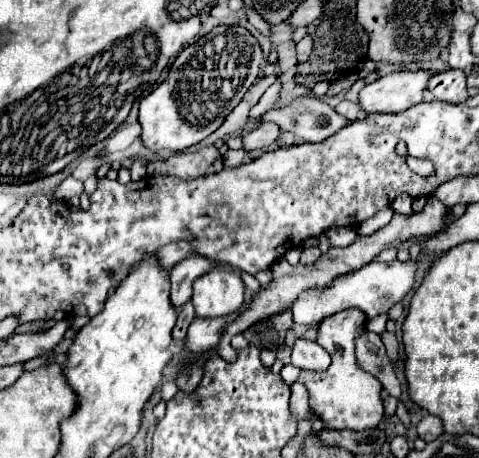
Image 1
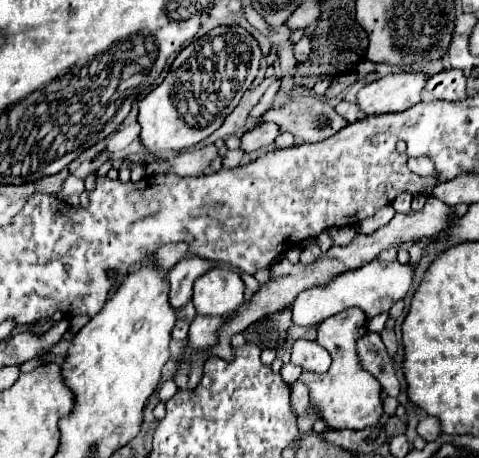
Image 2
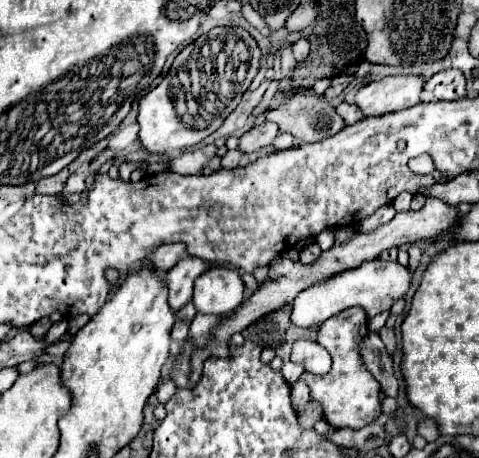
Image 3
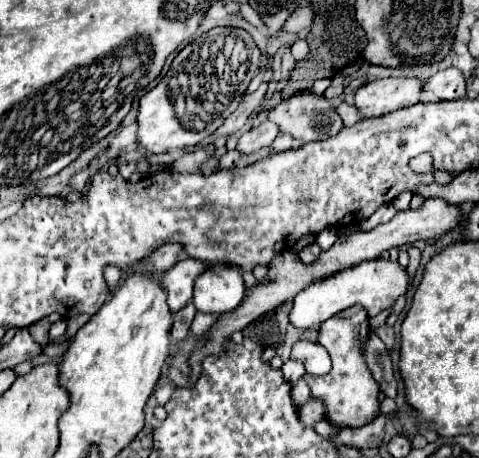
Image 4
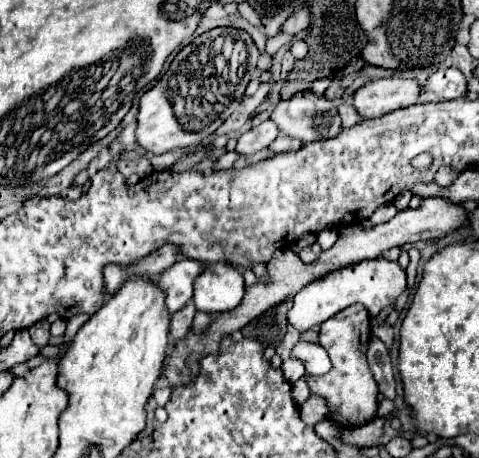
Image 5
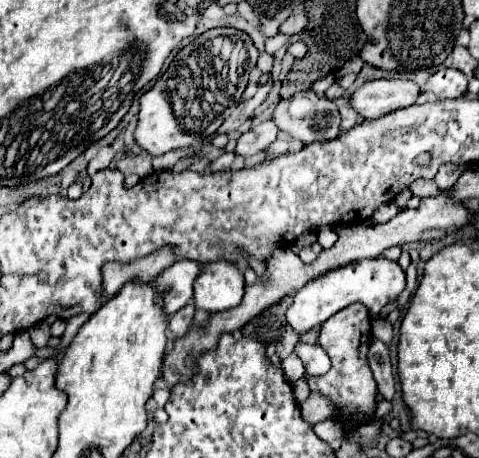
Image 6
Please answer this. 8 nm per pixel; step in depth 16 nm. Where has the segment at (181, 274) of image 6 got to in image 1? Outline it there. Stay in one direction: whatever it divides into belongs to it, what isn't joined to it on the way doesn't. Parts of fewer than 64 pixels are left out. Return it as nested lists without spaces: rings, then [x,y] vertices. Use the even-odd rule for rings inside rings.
[[[192,254],[192,256],[188,256],[188,260],[182,260],[180,264],[176,264],[170,272],[170,282],[172,282],[170,302],[174,306],[186,304],[190,300],[194,280],[200,274],[206,274],[214,268],[216,268],[216,262],[206,256],[200,256],[200,254]]]

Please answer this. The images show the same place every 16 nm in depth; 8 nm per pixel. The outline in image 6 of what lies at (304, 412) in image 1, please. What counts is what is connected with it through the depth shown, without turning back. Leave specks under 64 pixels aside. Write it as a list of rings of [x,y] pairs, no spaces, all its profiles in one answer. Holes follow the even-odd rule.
[[[302,377],[293,384],[293,394],[298,403],[303,402],[310,394],[306,378]]]

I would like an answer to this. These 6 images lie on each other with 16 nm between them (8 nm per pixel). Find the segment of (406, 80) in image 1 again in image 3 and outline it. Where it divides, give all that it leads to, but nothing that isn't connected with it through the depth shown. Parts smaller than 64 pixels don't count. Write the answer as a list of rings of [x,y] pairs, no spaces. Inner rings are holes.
[[[386,76],[362,86],[356,94],[356,104],[364,116],[378,116],[398,112],[420,102],[424,90],[424,76]]]

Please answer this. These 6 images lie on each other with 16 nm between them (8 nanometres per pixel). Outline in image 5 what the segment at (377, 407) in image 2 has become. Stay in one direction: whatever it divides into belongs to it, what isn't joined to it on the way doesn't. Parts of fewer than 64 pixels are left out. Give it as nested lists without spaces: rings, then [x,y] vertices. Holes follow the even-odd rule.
[[[354,304],[352,308],[346,308],[344,312],[338,312],[332,316],[332,320],[326,320],[320,326],[320,346],[326,348],[332,360],[332,370],[324,376],[310,376],[306,374],[304,380],[308,382],[314,396],[320,396],[326,400],[326,406],[330,410],[330,420],[340,426],[358,428],[376,418],[378,412],[378,384],[372,378],[372,372],[368,372],[368,364],[364,362],[364,344],[370,336],[370,316],[360,308],[360,304]]]

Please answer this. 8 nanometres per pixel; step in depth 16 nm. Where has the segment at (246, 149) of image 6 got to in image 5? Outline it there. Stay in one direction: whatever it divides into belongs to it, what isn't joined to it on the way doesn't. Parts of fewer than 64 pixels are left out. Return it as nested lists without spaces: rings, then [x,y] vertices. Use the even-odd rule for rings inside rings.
[[[266,120],[262,124],[250,128],[246,134],[242,134],[238,138],[236,150],[240,154],[244,154],[244,156],[250,156],[250,154],[254,154],[254,152],[258,152],[262,148],[268,148],[274,142],[276,134],[278,134],[278,126],[274,122],[270,122],[270,120]]]

